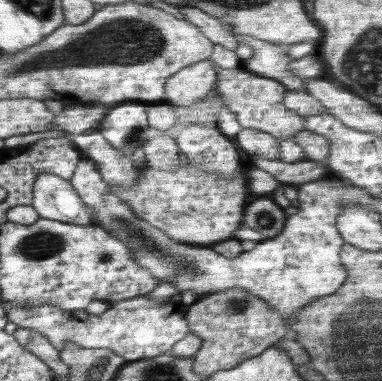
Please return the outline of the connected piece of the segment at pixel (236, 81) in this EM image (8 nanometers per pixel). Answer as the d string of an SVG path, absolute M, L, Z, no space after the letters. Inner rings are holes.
M211 63L217 72L212 94L220 100L220 105L224 103L235 114L242 129L260 130L279 140L292 139L295 134L305 130L305 118L293 110L288 110L284 103L281 103L288 90L280 82L246 71L242 66L220 68L216 63Z

